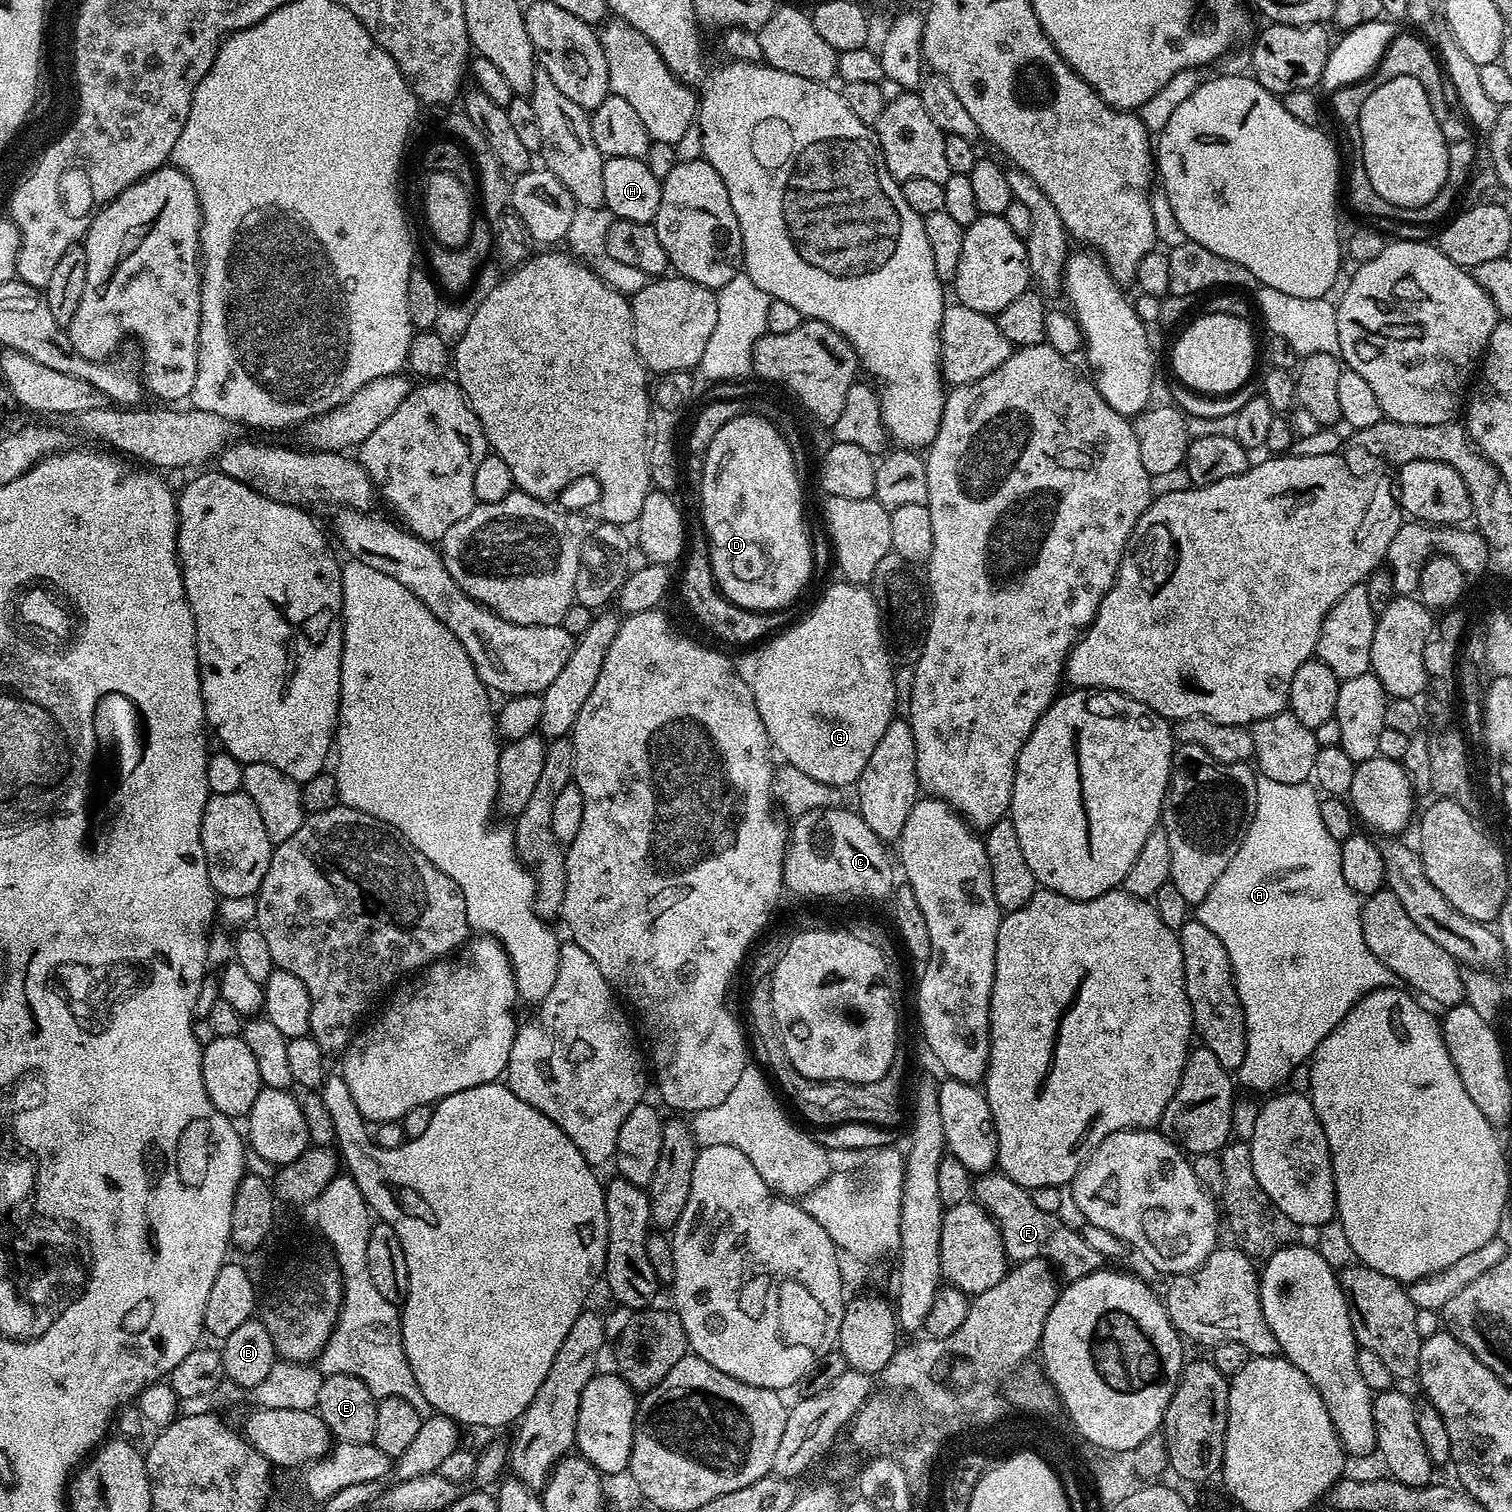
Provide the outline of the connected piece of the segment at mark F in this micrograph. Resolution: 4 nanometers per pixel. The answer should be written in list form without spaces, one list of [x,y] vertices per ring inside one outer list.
[[[996,1170],[977,1175],[972,1181],[970,1196],[988,1211],[1000,1228],[1004,1253],[1008,1255],[1009,1261],[1046,1260],[1068,1282],[1086,1278],[1105,1267],[1106,1258],[1098,1254],[1098,1250],[1093,1250],[1077,1229],[1075,1232],[1070,1225],[1063,1224],[1057,1213],[1038,1210],[1032,1201],[1031,1191],[1018,1186],[1009,1176]]]

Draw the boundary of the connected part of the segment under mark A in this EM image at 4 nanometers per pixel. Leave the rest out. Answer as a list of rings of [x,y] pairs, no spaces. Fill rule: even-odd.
[[[1262,775],[1256,777],[1256,809],[1254,818],[1248,827],[1248,833],[1244,835],[1244,841],[1240,844],[1238,854],[1230,858],[1230,866],[1222,870],[1222,878],[1210,886],[1210,894],[1202,898],[1200,904],[1195,905],[1194,916],[1202,922],[1202,926],[1207,926],[1213,934],[1218,934],[1222,938],[1222,946],[1226,946],[1226,954],[1232,963],[1232,979],[1236,985],[1236,993],[1240,999],[1240,1005],[1244,1007],[1244,1021],[1246,1022],[1246,1058],[1242,1066],[1235,1069],[1234,1076],[1248,1088],[1253,1088],[1256,1092],[1272,1094],[1281,1087],[1280,1083],[1299,1066],[1307,1061],[1316,1047],[1328,1037],[1346,1018],[1346,1014],[1358,1001],[1375,988],[1387,988],[1393,983],[1392,971],[1374,954],[1370,954],[1370,946],[1366,946],[1366,938],[1362,938],[1362,918],[1360,917],[1361,897],[1356,895],[1350,886],[1346,886],[1346,878],[1342,878],[1342,854],[1337,840],[1330,838],[1326,831],[1326,826],[1322,826],[1322,814],[1320,813],[1321,797],[1317,789],[1311,783],[1287,784],[1286,782],[1274,782],[1270,778]]]

